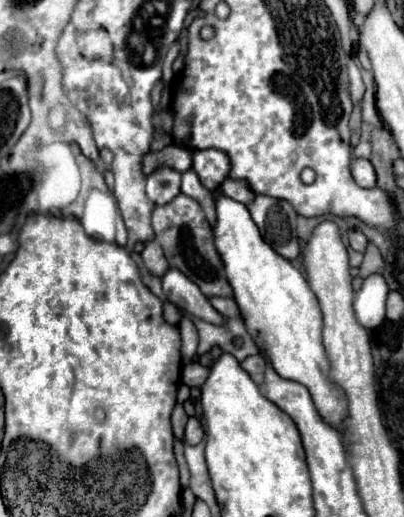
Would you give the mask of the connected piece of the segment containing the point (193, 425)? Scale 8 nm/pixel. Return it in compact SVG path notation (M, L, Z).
M189 417L187 427L185 427L185 443L197 445L197 443L201 443L201 439L203 439L203 429L201 429L199 419L197 417Z

